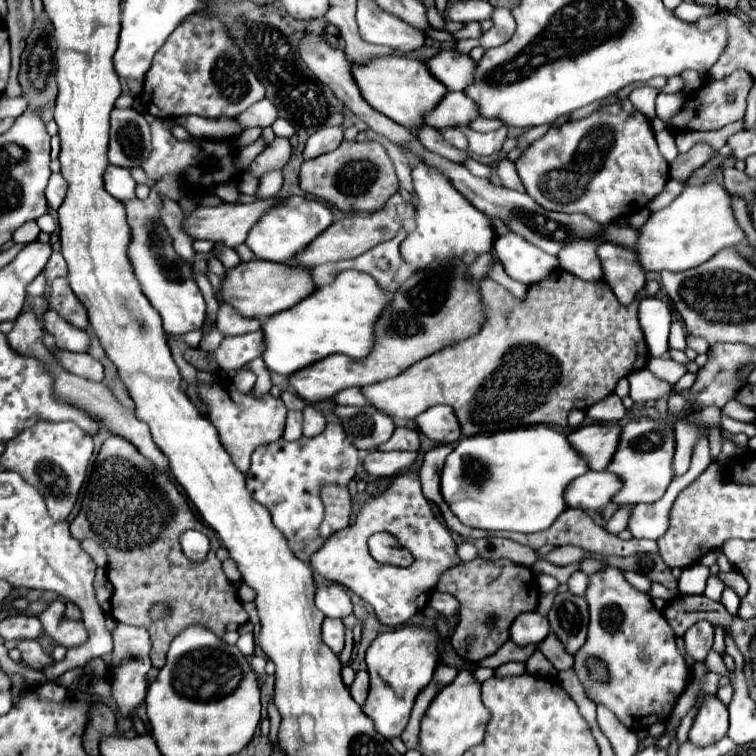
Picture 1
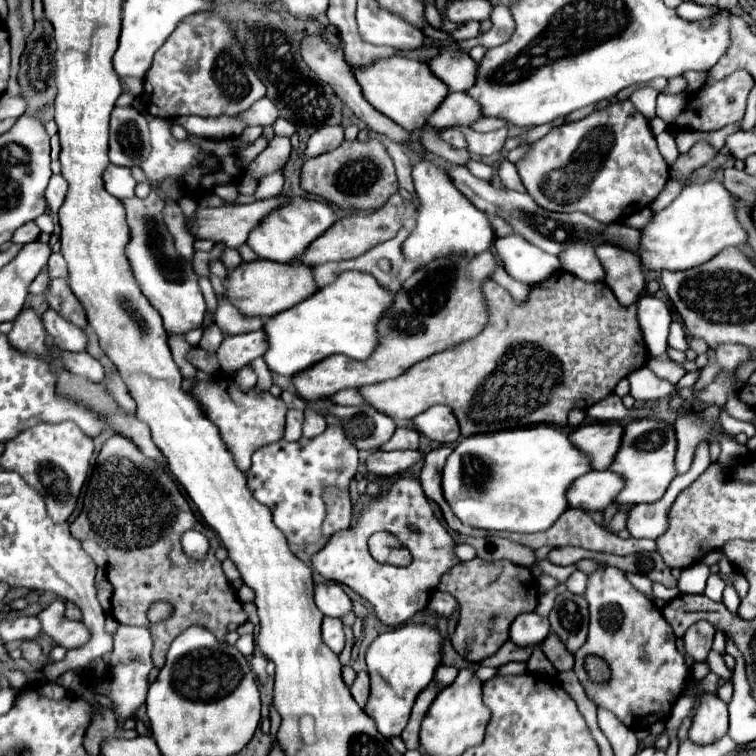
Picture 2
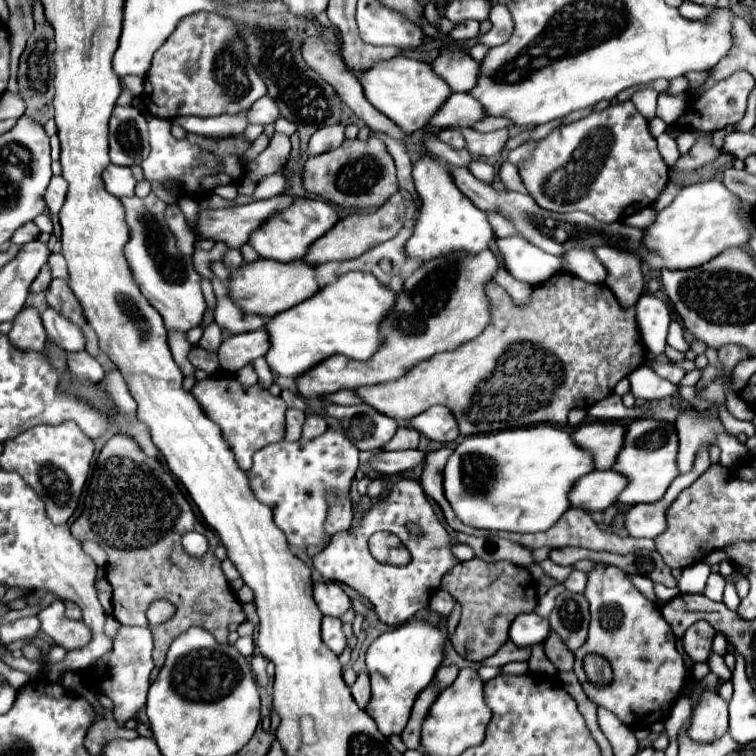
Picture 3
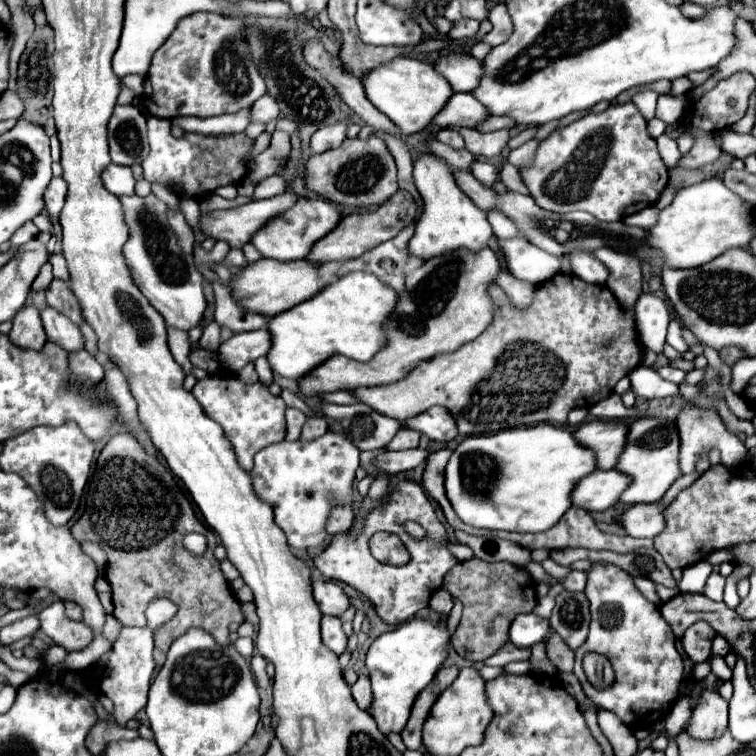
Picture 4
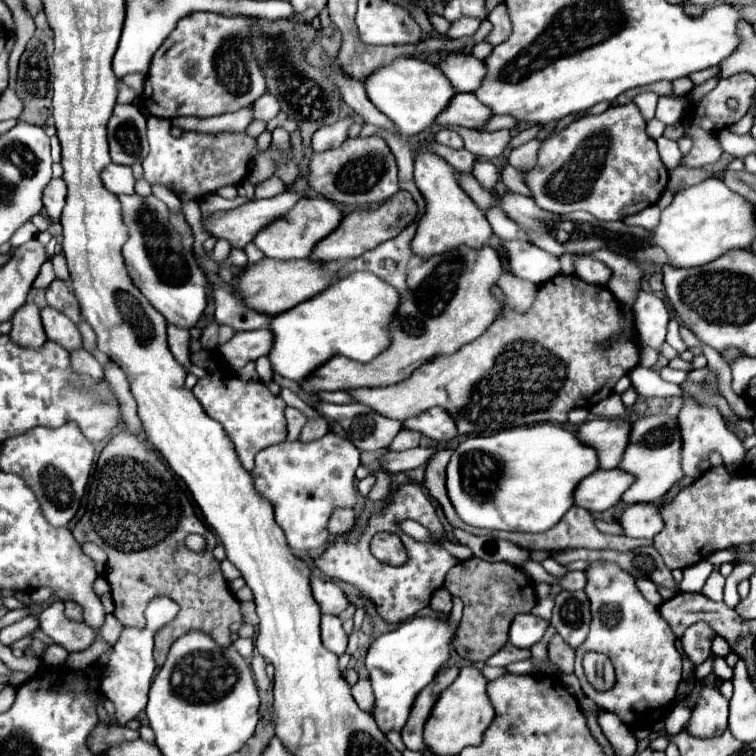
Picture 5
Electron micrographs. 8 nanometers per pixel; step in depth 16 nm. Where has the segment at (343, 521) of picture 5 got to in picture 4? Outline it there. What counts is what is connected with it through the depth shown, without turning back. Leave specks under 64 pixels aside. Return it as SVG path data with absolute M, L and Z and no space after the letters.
M336 504L336 508L332 508L330 516L328 516L328 536L334 536L338 532L346 532L350 530L354 520L354 512L352 508L348 508L348 504Z

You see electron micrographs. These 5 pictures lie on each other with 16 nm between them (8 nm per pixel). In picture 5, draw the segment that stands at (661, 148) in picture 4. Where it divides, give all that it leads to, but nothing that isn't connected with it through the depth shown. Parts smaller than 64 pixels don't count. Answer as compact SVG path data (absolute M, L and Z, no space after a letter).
M660 136L656 142L658 142L660 158L662 158L662 162L666 164L666 168L668 168L668 170L676 168L678 162L680 162L680 158L682 158L682 154L680 154L680 150L678 150L678 144L676 144L674 140L666 138L666 136Z

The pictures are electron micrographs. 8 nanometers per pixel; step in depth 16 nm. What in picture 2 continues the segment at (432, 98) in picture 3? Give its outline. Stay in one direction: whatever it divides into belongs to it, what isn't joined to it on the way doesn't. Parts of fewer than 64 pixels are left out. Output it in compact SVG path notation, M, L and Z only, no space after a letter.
M400 54L384 60L374 60L364 68L352 68L352 74L356 74L356 80L360 80L360 88L364 88L364 98L378 112L382 112L408 132L422 128L426 124L426 118L438 108L438 104L448 94L446 84L432 76L428 64L410 60Z

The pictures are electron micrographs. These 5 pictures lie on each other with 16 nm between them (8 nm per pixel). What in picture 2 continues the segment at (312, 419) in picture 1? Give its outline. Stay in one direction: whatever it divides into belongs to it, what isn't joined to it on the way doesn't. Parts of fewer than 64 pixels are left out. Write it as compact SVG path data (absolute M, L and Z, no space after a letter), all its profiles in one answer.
M306 408L304 410L304 436L314 438L314 436L322 434L324 428L326 428L326 418L320 412Z

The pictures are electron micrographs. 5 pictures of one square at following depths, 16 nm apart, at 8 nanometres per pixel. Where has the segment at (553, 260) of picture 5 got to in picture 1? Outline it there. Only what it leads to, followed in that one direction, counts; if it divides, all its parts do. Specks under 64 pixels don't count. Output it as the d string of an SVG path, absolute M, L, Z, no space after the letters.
M514 232L496 238L494 254L502 262L506 274L526 286L542 280L548 272L552 272L552 268L558 268L556 256L548 256Z

